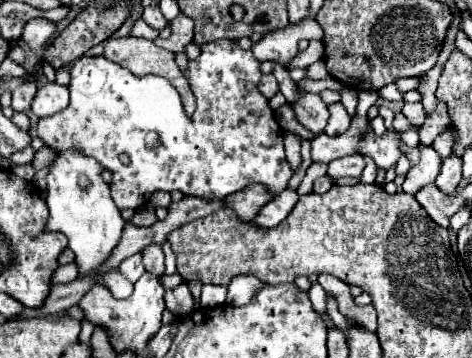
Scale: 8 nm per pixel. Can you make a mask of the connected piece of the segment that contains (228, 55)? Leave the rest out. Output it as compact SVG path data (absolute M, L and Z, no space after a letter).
M230 39L204 43L200 49L200 57L188 61L188 69L182 71L196 97L196 111L192 117L186 115L182 99L170 81L156 75L136 77L106 57L80 57L70 69L68 107L58 115L38 119L36 135L52 149L78 147L112 171L114 177L110 189L120 211L140 209L158 189L178 189L184 195L222 199L250 183L262 183L274 195L282 193L292 177L292 167L286 161L282 129L274 117L270 101L258 91L258 83L262 79L260 61L254 59L252 51L244 51L236 41Z

